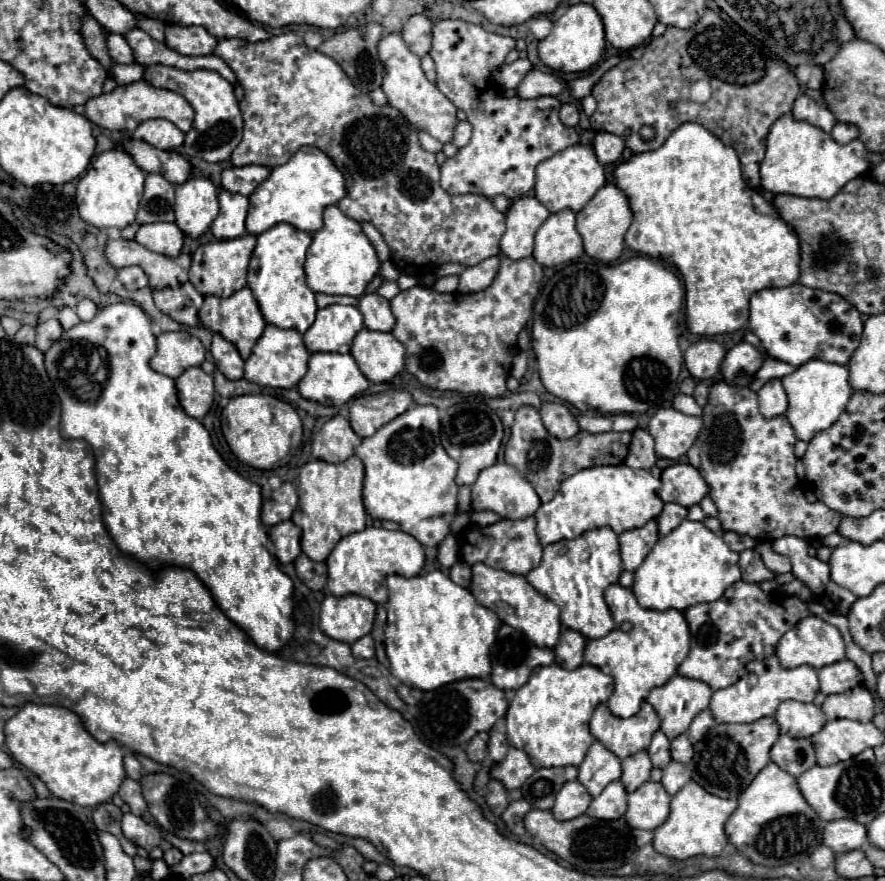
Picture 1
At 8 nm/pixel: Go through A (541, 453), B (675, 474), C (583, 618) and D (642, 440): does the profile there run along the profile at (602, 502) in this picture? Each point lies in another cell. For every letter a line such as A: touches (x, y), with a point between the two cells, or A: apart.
A: touches (577, 472)
B: touches (658, 493)
C: touches (584, 532)
D: touches (636, 466)

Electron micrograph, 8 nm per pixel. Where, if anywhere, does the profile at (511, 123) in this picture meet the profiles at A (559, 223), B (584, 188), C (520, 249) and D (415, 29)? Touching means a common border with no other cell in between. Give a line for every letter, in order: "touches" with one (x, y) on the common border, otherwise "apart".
A: apart
B: touches (549, 158)
C: touches (521, 196)
D: touches (431, 37)

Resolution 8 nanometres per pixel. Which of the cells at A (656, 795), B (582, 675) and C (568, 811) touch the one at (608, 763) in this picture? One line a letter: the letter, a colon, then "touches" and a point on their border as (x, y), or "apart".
A: apart
B: touches (586, 752)
C: touches (585, 787)

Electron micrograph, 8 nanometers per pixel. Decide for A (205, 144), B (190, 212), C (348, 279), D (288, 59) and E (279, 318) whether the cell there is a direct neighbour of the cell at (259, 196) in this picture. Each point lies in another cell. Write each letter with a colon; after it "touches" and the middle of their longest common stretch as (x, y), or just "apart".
A: apart
B: apart
C: touches (322, 217)
D: touches (328, 156)
E: touches (288, 224)

